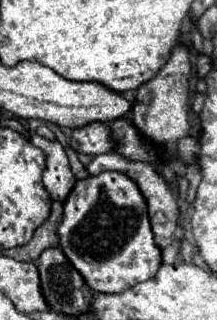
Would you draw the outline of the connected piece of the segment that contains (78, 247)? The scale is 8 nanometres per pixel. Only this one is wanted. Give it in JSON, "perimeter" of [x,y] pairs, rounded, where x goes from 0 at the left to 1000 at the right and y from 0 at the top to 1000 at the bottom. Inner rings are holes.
{"perimeter":[[[484,534],[438,553],[410,547],[401,559],[364,559],[290,634],[290,684],[272,697],[263,734],[290,797],[438,916],[558,916],[650,878],[714,866],[724,841],[742,834],[742,778],[705,753],[677,634],[641,584],[576,541]]]}

